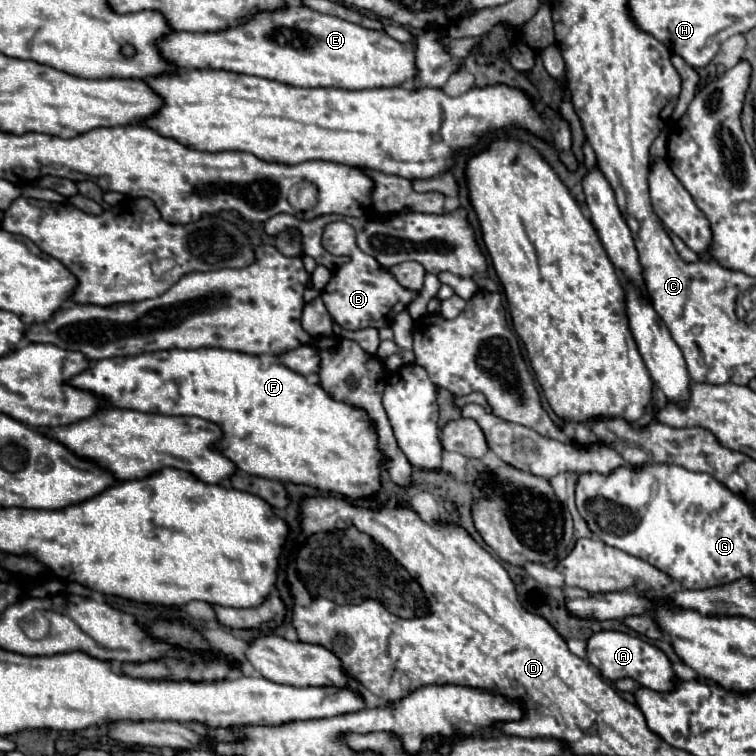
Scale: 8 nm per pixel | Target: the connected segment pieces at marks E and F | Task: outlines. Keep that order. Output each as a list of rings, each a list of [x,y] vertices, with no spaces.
[[[307,6],[257,14],[247,24],[223,32],[173,32],[159,42],[159,50],[177,68],[229,70],[301,88],[391,88],[417,76],[411,42],[397,42],[385,30],[367,30]]]
[[[221,348],[145,352],[141,356],[97,360],[89,370],[75,376],[71,384],[101,396],[115,408],[167,416],[199,416],[217,422],[225,434],[217,448],[245,474],[305,484],[349,500],[369,500],[381,488],[381,466],[387,462],[387,456],[379,450],[377,428],[369,414],[359,406],[335,400],[319,384],[309,384],[305,376],[273,358]]]

